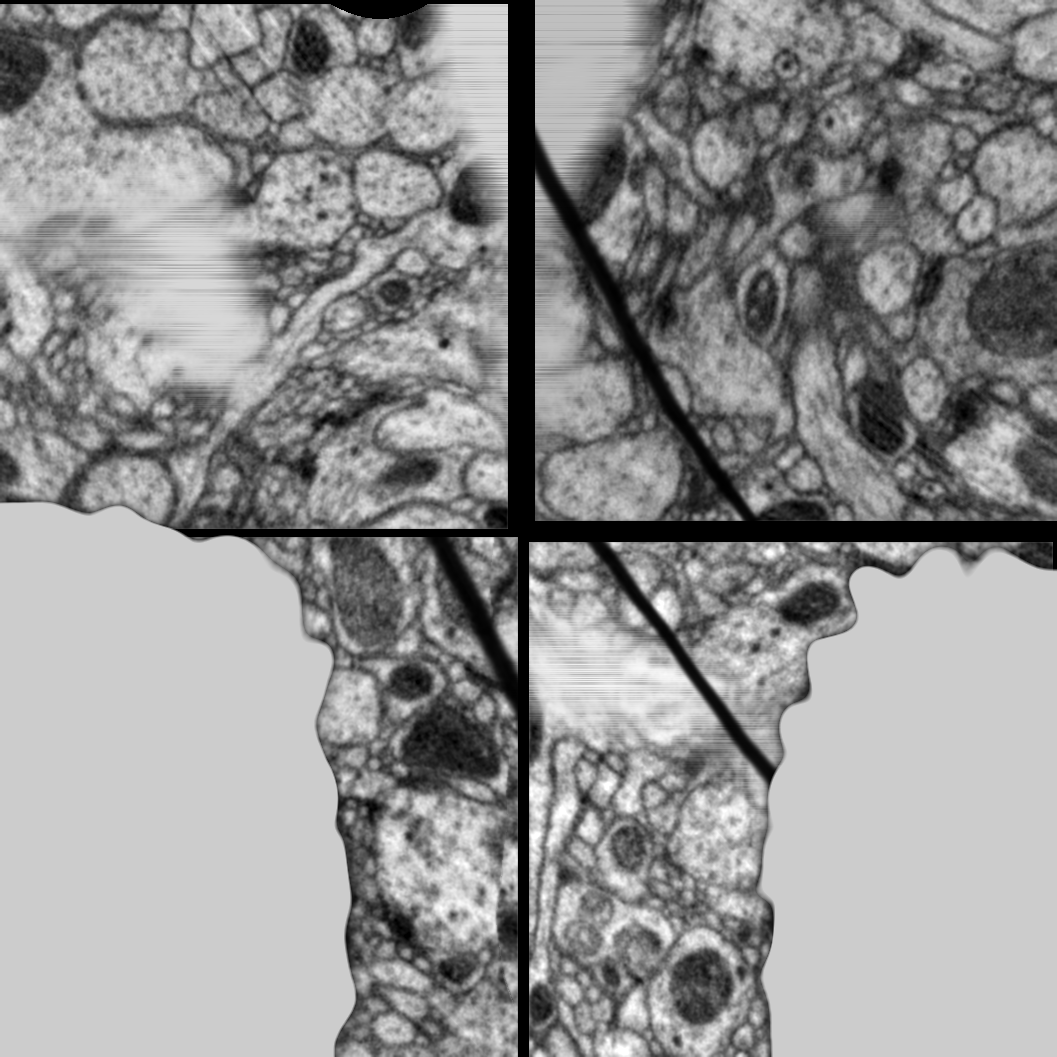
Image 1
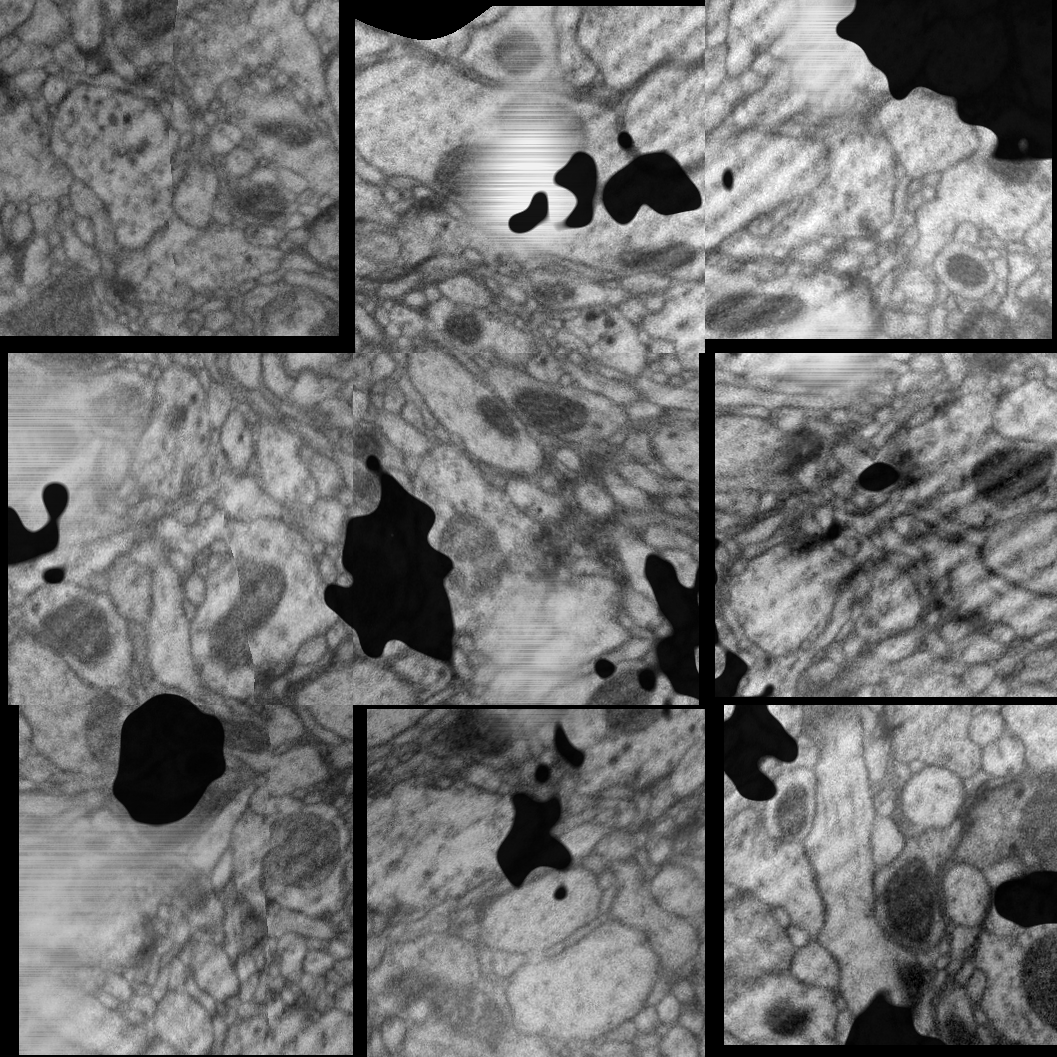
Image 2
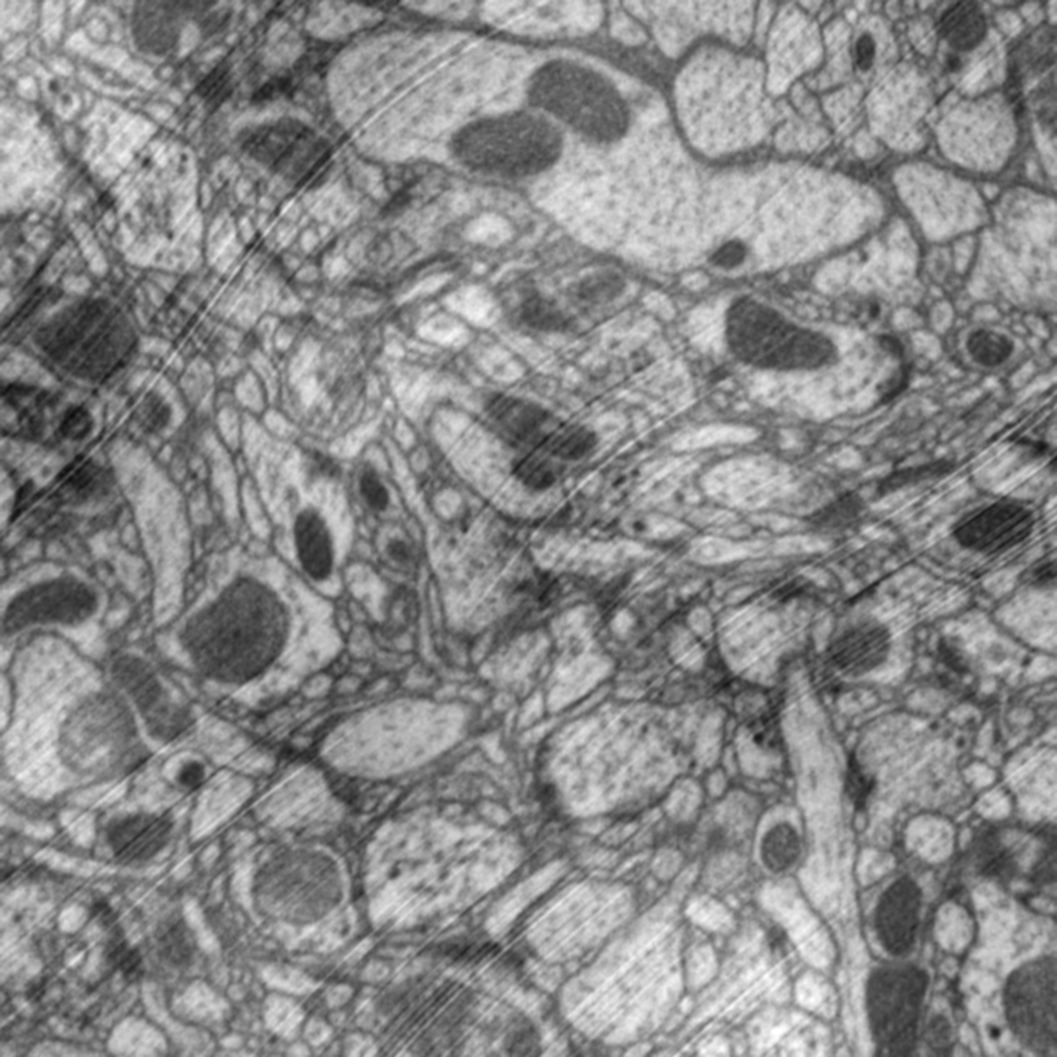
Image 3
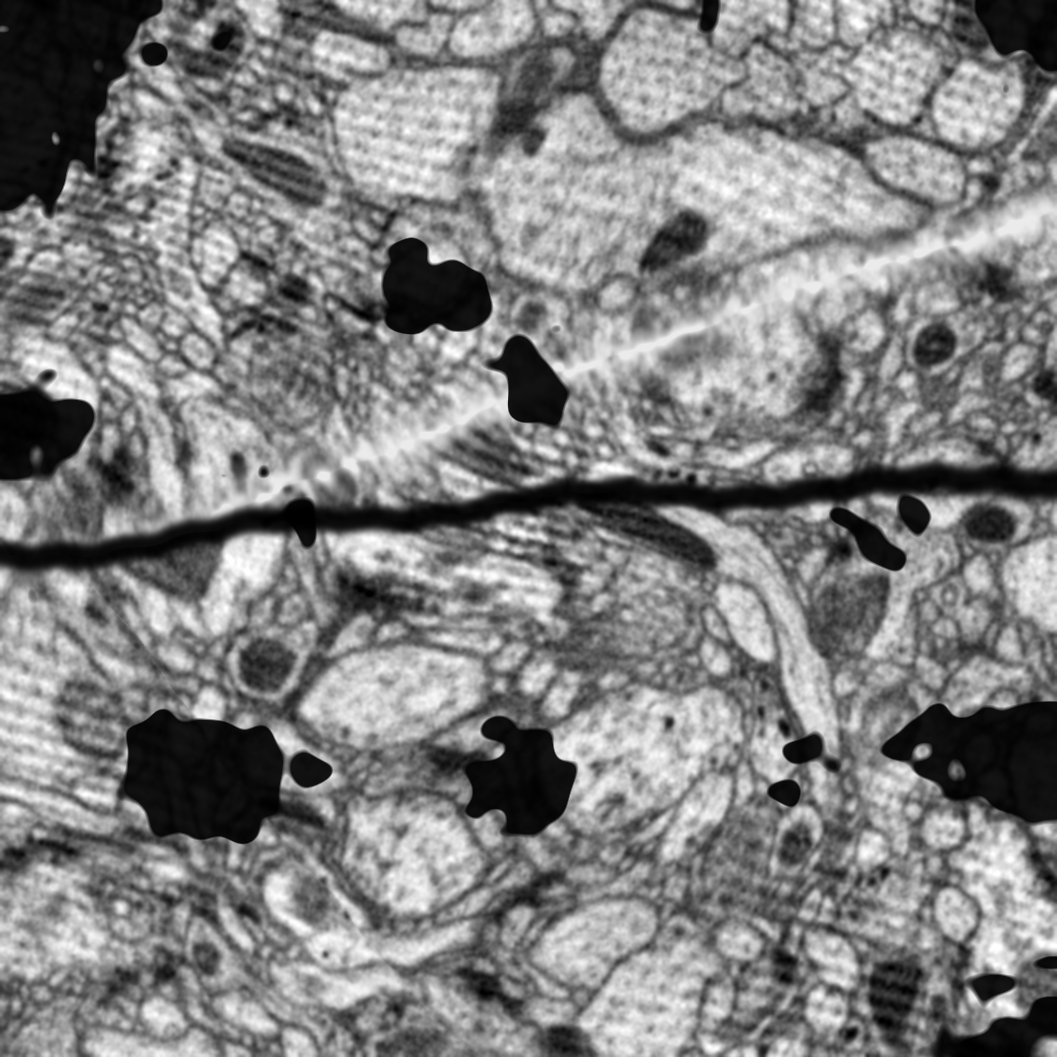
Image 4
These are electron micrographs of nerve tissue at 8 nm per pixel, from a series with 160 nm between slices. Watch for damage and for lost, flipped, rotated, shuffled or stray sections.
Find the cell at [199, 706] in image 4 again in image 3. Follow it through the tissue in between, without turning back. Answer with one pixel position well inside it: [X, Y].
[217, 803]

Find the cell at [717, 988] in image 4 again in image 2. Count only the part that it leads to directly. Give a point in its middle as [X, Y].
[674, 941]

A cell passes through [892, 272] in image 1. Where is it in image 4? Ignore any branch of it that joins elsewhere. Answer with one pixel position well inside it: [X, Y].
[940, 829]

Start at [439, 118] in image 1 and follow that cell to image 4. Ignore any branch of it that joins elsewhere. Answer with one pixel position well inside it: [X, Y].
[976, 106]

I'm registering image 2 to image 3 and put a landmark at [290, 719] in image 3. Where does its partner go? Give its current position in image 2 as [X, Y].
[283, 691]

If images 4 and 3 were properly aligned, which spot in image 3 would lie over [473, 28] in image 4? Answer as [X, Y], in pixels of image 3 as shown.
[518, 2]

